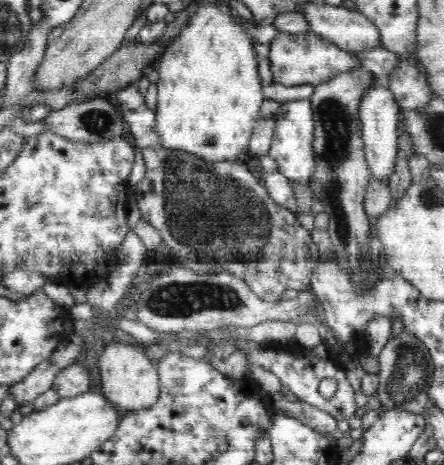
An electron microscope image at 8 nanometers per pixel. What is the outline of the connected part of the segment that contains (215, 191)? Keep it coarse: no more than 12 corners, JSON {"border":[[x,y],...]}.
{"border":[[135,84],[111,92],[142,219],[198,274],[311,289],[318,245],[242,160],[169,151]]}

